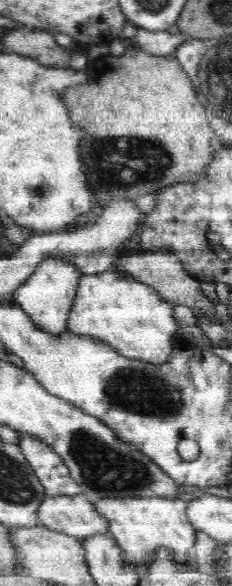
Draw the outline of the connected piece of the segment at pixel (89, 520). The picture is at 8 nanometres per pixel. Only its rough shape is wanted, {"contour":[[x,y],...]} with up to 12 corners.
{"contour":[[81,493],[46,496],[41,526],[79,539],[109,519]]}

